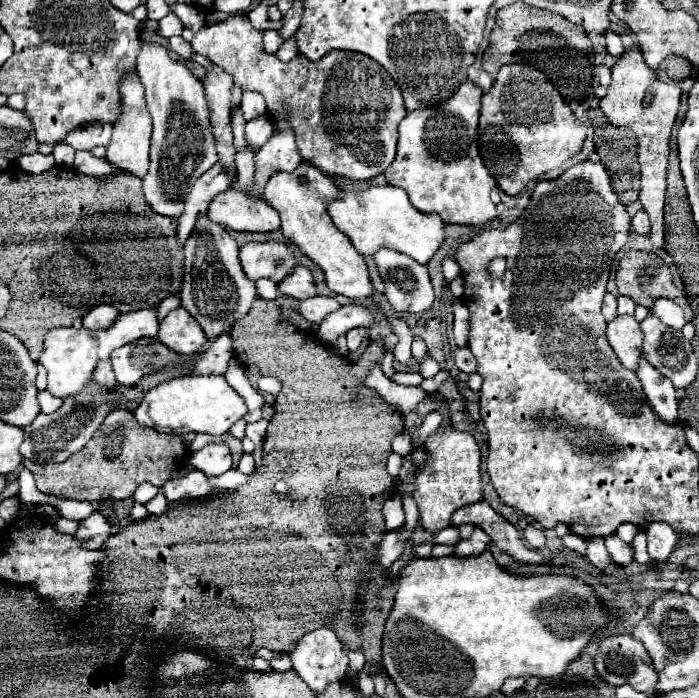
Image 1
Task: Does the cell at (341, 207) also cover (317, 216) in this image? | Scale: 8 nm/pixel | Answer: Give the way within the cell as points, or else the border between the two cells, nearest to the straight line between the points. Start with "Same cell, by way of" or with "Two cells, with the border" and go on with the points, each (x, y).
Two cells, with the border (340, 189), (337, 198), (334, 198), (334, 201), (327, 207), (327, 211), (335, 225), (349, 237), (355, 249), (363, 256)

